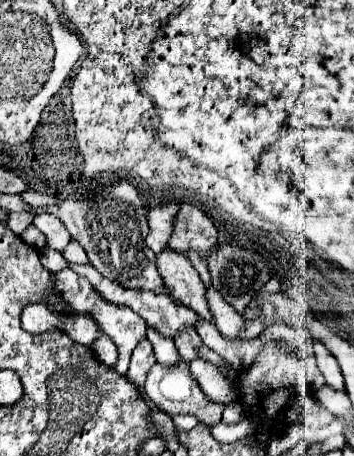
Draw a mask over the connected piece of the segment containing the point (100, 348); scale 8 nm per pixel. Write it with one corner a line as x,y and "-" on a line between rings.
106,334
97,338
90,348
97,358
99,358
100,362
111,367
116,365
118,361
118,350
114,342

